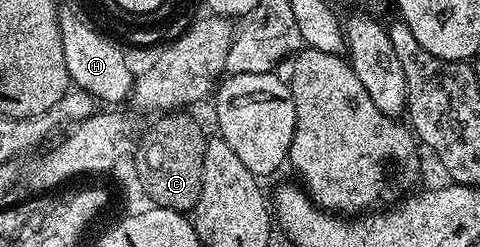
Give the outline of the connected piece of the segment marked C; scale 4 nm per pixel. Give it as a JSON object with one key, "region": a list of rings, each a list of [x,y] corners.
{"region":[[[172,111],[162,114],[144,134],[140,134],[136,142],[133,156],[139,163],[139,171],[145,179],[147,189],[151,195],[163,203],[163,208],[182,213],[192,212],[194,205],[201,199],[203,183],[203,155],[208,143],[207,135],[204,135],[202,127],[185,111]]]}

